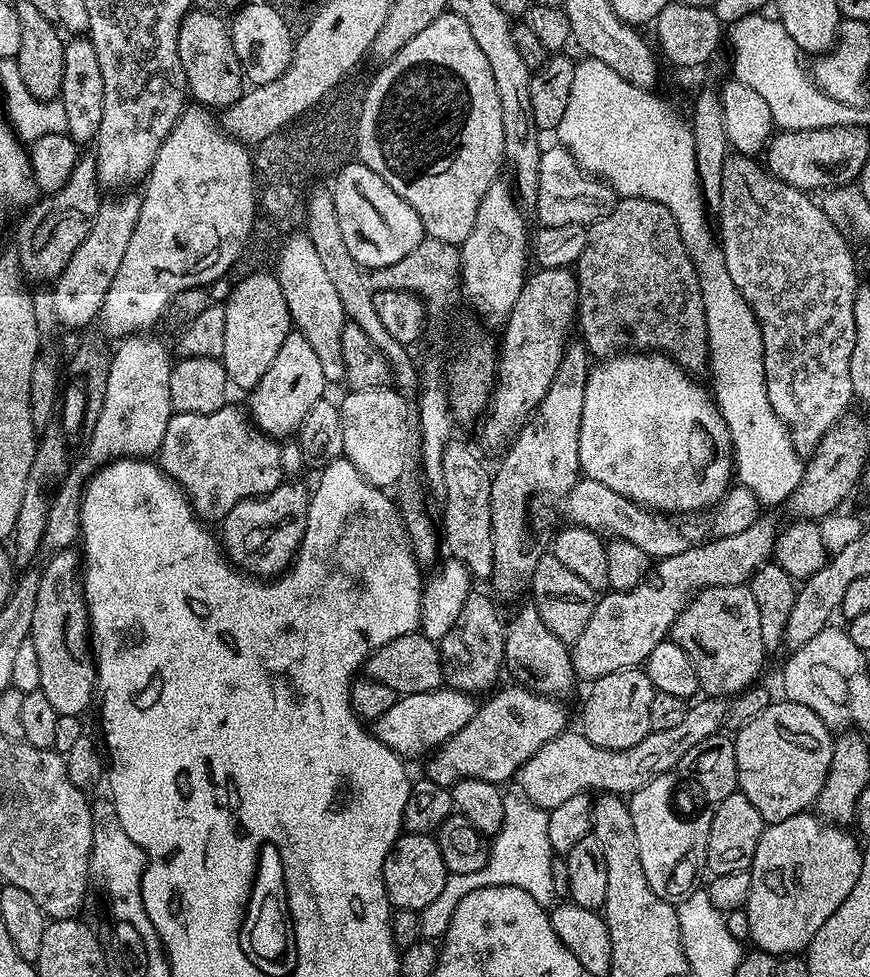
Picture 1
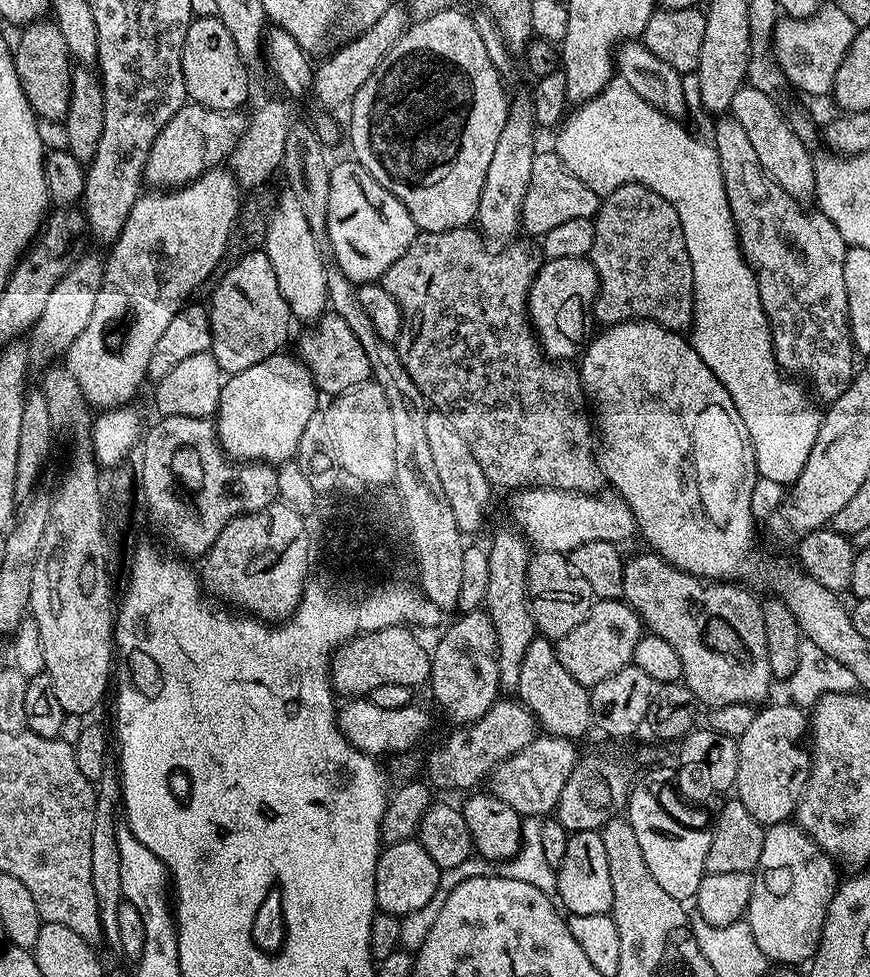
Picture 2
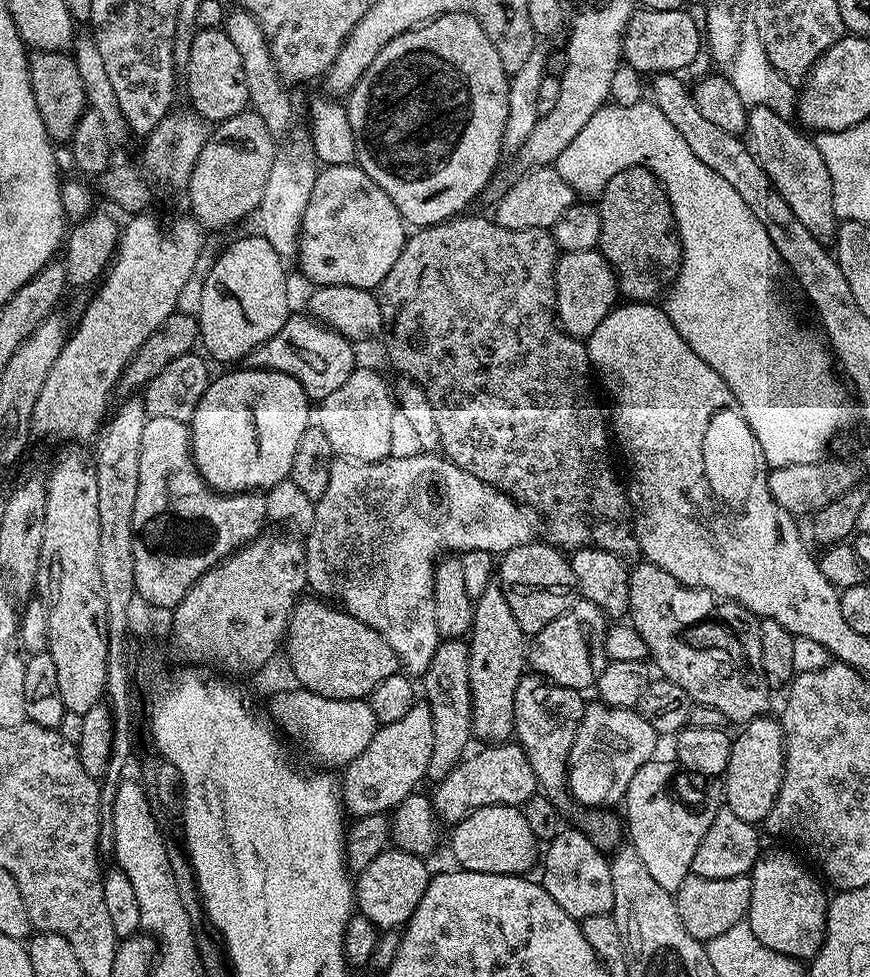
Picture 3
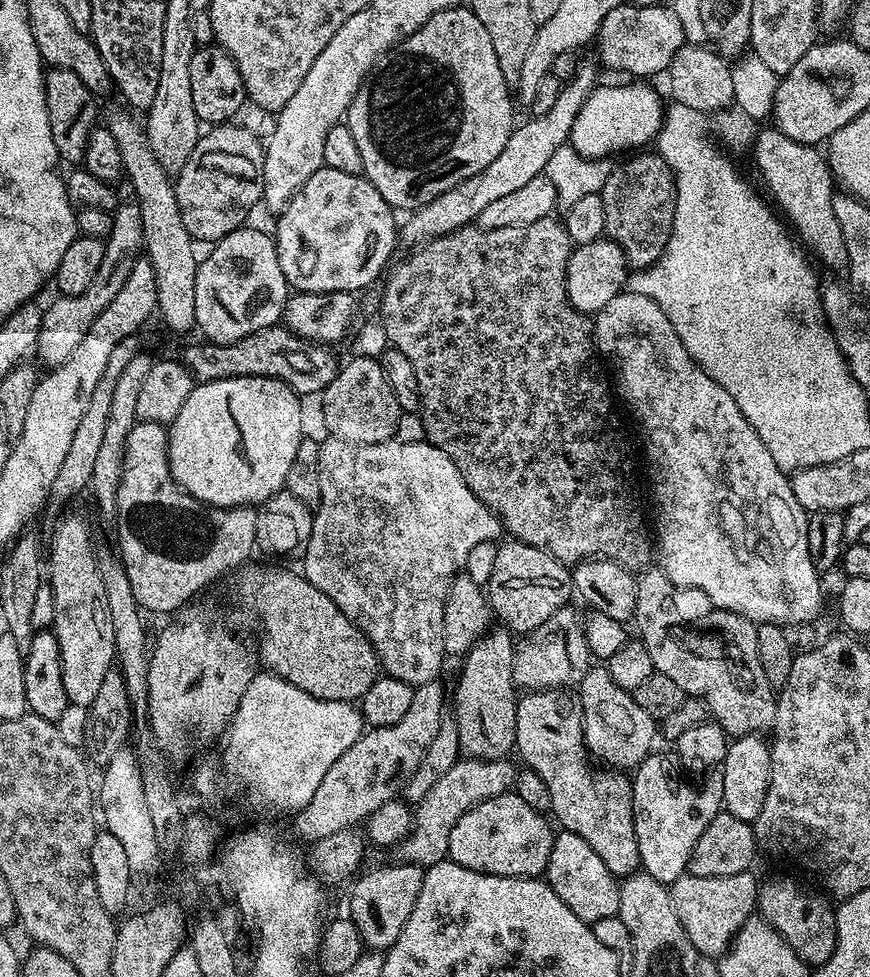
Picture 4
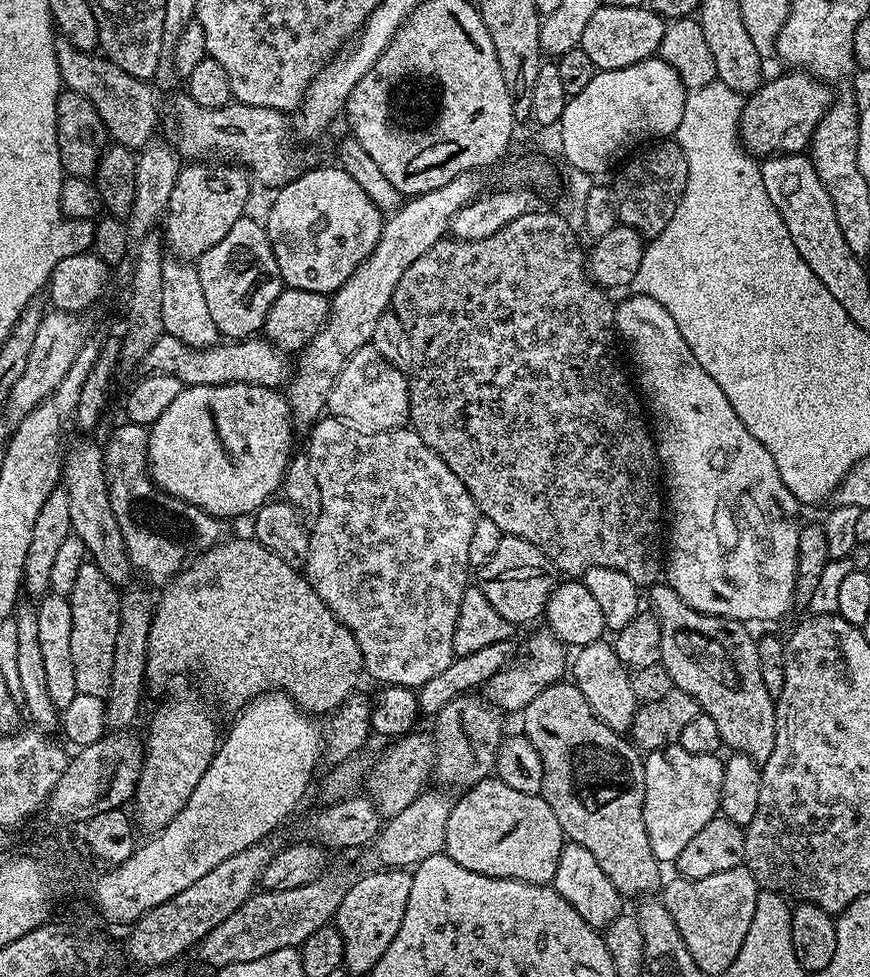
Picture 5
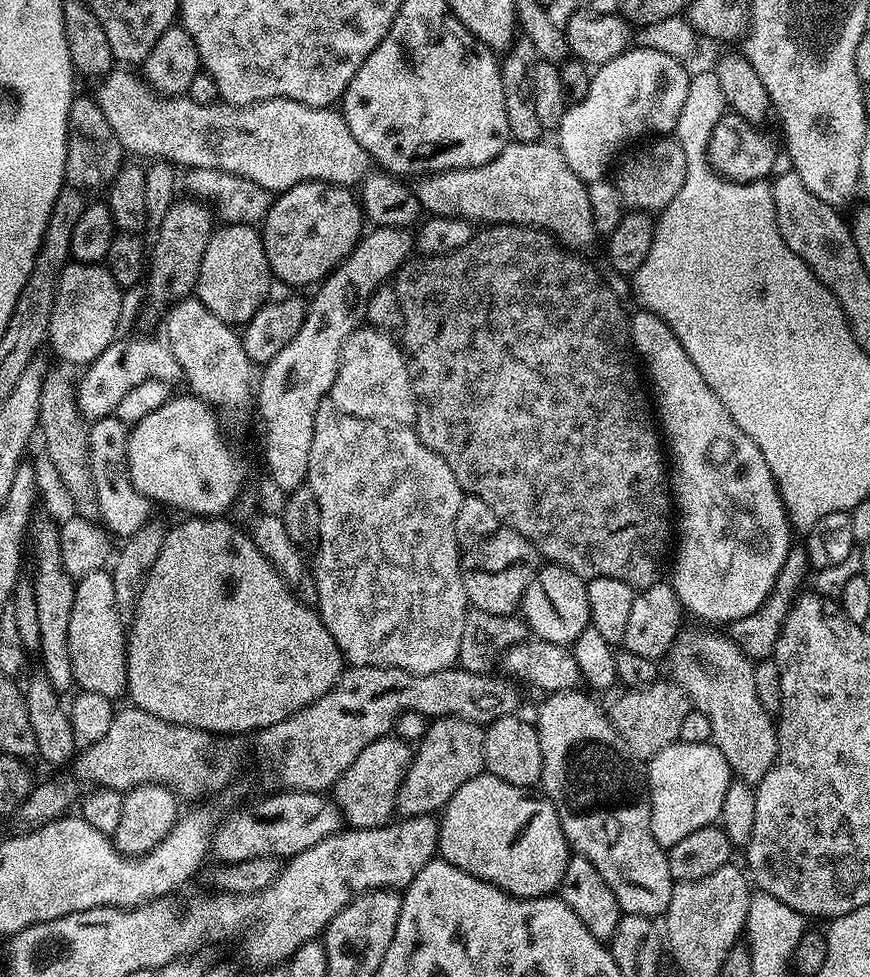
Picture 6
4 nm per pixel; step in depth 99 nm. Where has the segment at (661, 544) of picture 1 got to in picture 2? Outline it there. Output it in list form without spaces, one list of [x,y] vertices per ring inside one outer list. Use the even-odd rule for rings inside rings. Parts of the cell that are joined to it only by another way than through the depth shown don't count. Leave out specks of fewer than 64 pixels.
[[[529,486],[519,496],[520,500],[512,504],[512,516],[517,524],[515,527],[533,549],[541,552],[570,554],[586,542],[610,542],[620,546],[623,540],[630,539],[632,535],[635,537],[638,532],[630,506],[611,490],[589,494]]]

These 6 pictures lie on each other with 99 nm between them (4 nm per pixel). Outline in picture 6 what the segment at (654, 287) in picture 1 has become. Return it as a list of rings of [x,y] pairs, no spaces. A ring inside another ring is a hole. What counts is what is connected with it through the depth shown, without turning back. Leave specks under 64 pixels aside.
[[[668,134],[649,139],[637,148],[640,148],[637,152],[629,151],[619,161],[620,169],[614,175],[616,189],[625,209],[659,214],[674,202],[674,194],[678,194],[678,190],[682,190],[682,182],[686,182],[686,154],[679,140]]]

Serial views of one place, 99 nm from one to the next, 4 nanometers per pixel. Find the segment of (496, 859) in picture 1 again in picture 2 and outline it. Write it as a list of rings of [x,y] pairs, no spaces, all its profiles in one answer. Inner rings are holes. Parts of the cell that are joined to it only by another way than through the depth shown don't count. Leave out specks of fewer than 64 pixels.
[[[525,819],[520,825],[520,849],[508,860],[497,863],[495,868],[483,858],[473,858],[462,862],[462,866],[443,869],[440,874],[440,888],[434,894],[434,898],[430,898],[430,902],[426,902],[426,906],[414,910],[414,914],[399,917],[399,947],[404,950],[415,950],[422,946],[422,942],[426,940],[426,934],[430,934],[430,926],[434,926],[434,918],[438,918],[438,910],[442,910],[442,902],[446,902],[450,890],[454,890],[454,886],[458,886],[458,882],[466,882],[466,878],[490,876],[495,872],[495,875],[498,876],[514,878],[518,882],[526,882],[530,886],[538,886],[538,890],[543,892],[555,893],[556,869],[550,866],[550,862],[546,862],[546,853],[542,851],[542,828],[543,826],[539,819]]]

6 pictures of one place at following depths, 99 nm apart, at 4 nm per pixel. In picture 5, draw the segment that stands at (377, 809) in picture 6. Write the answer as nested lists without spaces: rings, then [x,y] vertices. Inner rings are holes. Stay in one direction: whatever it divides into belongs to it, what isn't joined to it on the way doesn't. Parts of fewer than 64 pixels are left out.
[[[409,734],[399,737],[388,748],[388,753],[368,772],[367,799],[371,800],[377,812],[385,821],[402,814],[414,798],[418,798],[429,787],[428,779],[433,779],[436,771],[436,741],[431,735]]]

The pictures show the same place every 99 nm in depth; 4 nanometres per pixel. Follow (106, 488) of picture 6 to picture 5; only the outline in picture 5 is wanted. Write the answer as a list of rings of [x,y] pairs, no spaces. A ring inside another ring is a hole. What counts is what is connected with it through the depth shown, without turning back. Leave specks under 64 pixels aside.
[[[120,422],[102,447],[110,506],[122,529],[128,560],[137,573],[141,572],[149,580],[149,585],[167,584],[193,557],[225,539],[225,521],[221,517],[211,516],[190,502],[166,494],[152,481],[148,472],[148,428],[145,425]]]

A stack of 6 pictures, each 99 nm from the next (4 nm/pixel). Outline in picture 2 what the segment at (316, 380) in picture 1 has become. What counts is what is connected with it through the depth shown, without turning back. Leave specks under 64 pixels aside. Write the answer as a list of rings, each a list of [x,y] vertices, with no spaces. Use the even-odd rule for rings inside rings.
[[[277,354],[266,358],[258,362],[258,366],[250,366],[250,370],[231,373],[225,379],[214,423],[220,448],[229,460],[279,466],[295,457],[298,442],[302,439],[302,429],[306,427],[310,414],[318,411],[318,404],[316,404],[318,389],[312,380],[310,370],[304,363],[295,355],[284,355]]]

